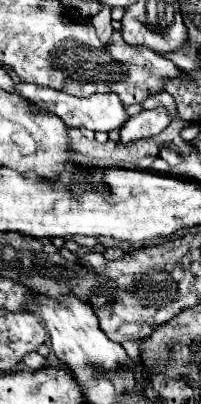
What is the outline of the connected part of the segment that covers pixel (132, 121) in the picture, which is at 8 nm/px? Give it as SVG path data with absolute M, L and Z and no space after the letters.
M162 107L150 109L150 111L140 111L138 115L132 115L128 119L128 123L124 123L122 133L120 133L120 141L128 143L128 141L158 135L160 131L164 131L170 125L170 121L172 121L170 113Z

